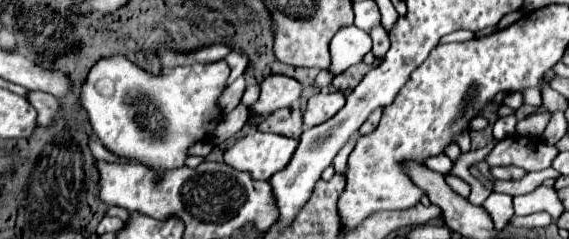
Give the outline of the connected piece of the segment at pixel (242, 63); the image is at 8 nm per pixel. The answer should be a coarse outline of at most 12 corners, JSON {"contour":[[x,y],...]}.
{"contour":[[240,51],[228,53],[224,61],[230,67],[230,77],[232,83],[246,69],[246,57]]}

